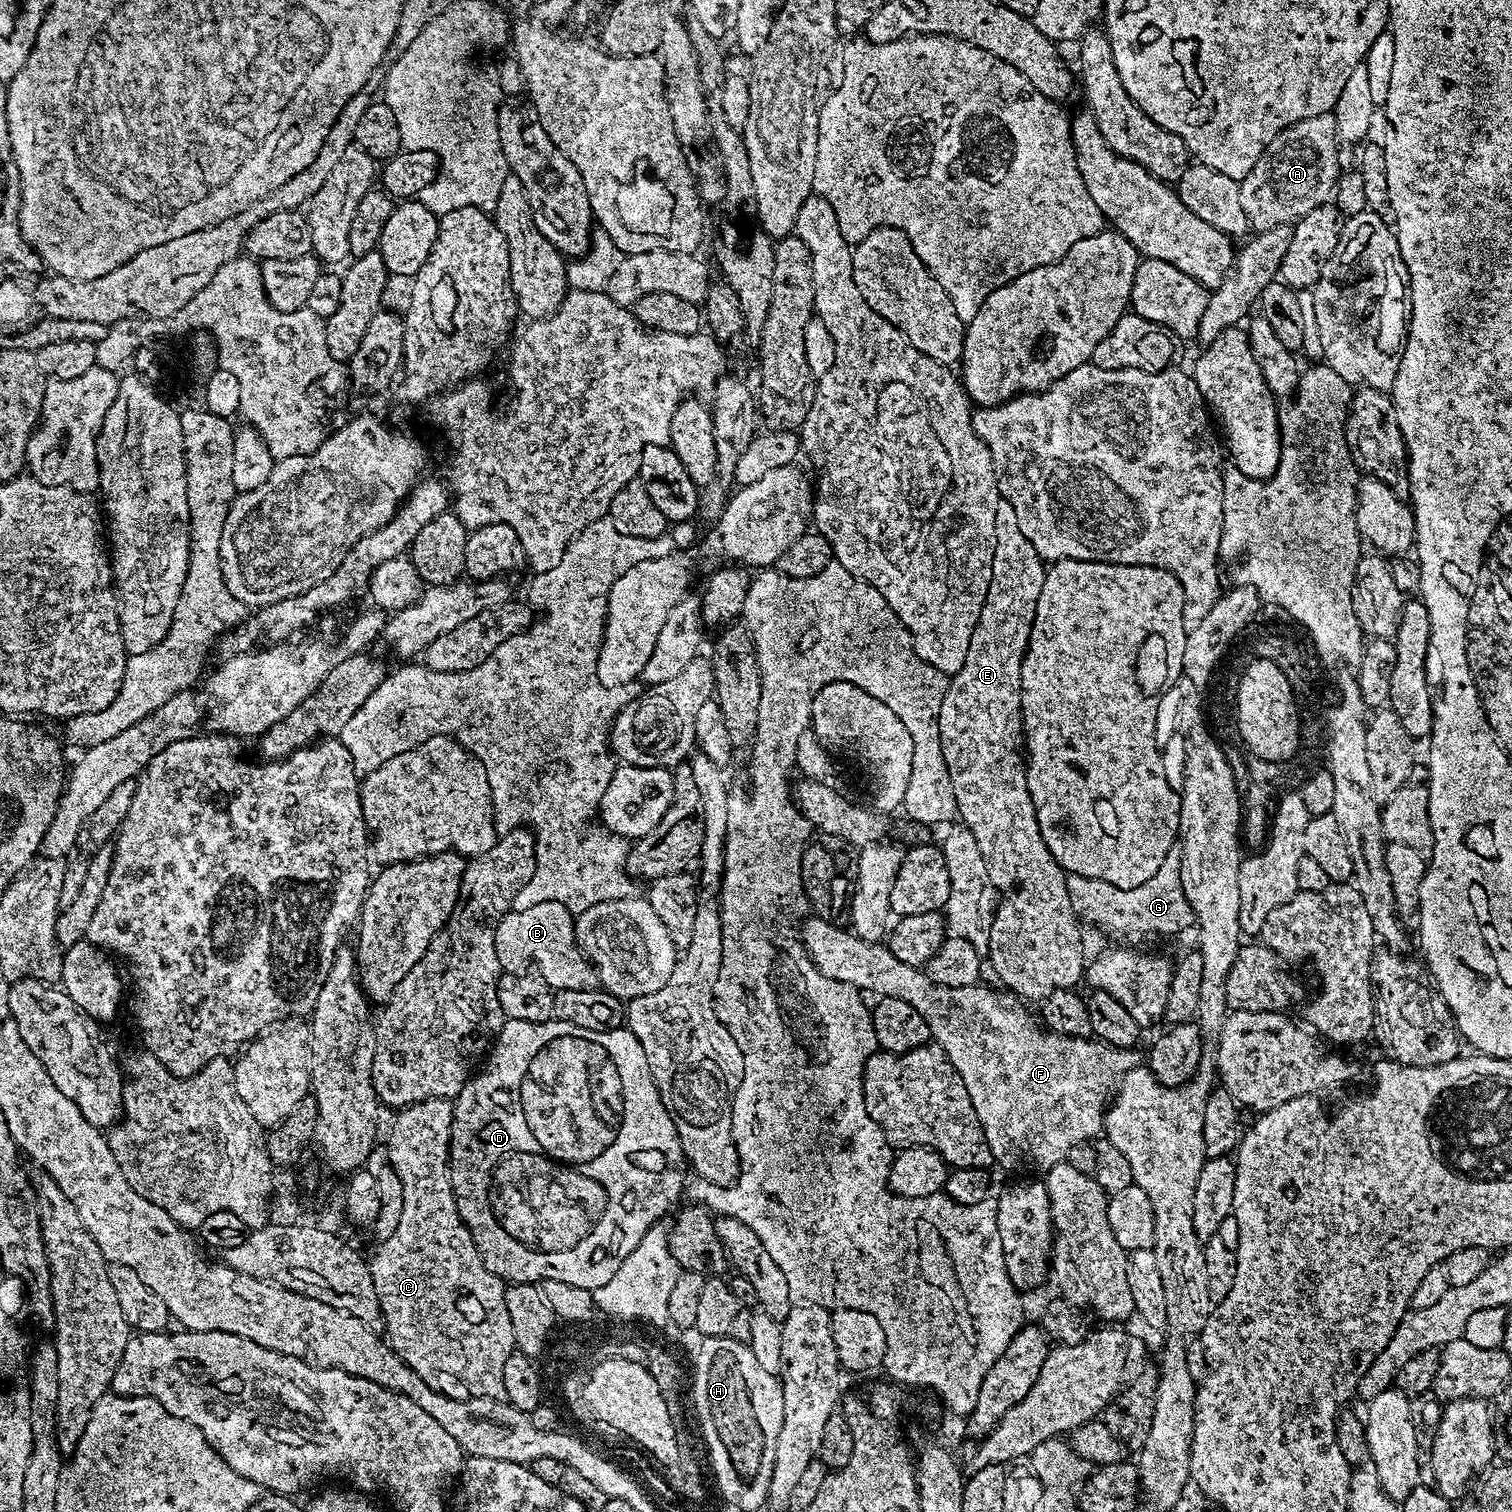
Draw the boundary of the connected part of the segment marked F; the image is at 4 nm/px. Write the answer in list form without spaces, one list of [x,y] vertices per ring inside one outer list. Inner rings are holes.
[[[812,914],[809,917],[804,928],[802,924],[804,949],[822,975],[853,984],[865,993],[873,992],[876,998],[902,998],[902,1002],[910,1002],[910,1006],[914,1006],[914,1010],[926,1018],[932,1040],[946,1050],[954,1070],[958,1070],[960,1082],[965,1084],[970,1094],[983,1143],[997,1165],[1000,1163],[1008,1172],[1044,1174],[1054,1165],[1065,1163],[1071,1148],[1078,1147],[1083,1140],[1095,1141],[1103,1133],[1104,1114],[1110,1097],[1115,1093],[1120,1079],[1141,1063],[1141,1053],[1139,1056],[1138,1051],[1131,1048],[1113,1048],[1100,1039],[1063,1036],[1051,1030],[1040,1032],[1041,1025],[1035,1019],[1032,1021],[1022,1009],[1007,1004],[998,993],[988,988],[951,988],[936,984],[928,977],[927,971],[906,966],[906,962],[894,958],[887,943],[864,940],[847,927],[837,926],[821,916]]]

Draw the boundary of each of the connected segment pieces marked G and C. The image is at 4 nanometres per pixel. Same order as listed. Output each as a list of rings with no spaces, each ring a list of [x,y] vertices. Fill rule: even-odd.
[[[1176,846],[1168,851],[1154,878],[1146,878],[1142,886],[1115,888],[1101,880],[1076,874],[1071,877],[1070,891],[1072,909],[1076,913],[1085,921],[1100,923],[1112,932],[1180,932],[1184,924],[1191,925],[1194,920],[1190,902],[1186,902],[1186,894],[1182,890],[1180,849]]]
[[[451,1099],[422,1100],[417,1104],[409,1104],[407,1108],[399,1109],[395,1113],[396,1125],[392,1128],[392,1137],[388,1140],[388,1160],[392,1163],[392,1168],[396,1171],[395,1179],[402,1186],[402,1218],[395,1228],[394,1234],[390,1238],[380,1240],[380,1249],[376,1252],[376,1257],[371,1257],[370,1267],[372,1270],[372,1281],[374,1282],[374,1294],[378,1294],[378,1302],[382,1313],[382,1324],[388,1327],[387,1335],[391,1337],[392,1349],[414,1369],[419,1376],[431,1377],[431,1372],[445,1372],[448,1376],[457,1376],[476,1398],[487,1398],[499,1401],[505,1395],[506,1385],[504,1383],[504,1371],[506,1370],[506,1358],[510,1358],[516,1348],[515,1330],[511,1325],[511,1310],[507,1308],[504,1290],[505,1281],[494,1275],[484,1264],[480,1256],[480,1245],[477,1244],[474,1233],[464,1225],[460,1219],[460,1212],[456,1209],[456,1195],[452,1192],[452,1181],[450,1179],[450,1137],[452,1134],[452,1110],[454,1104]]]

